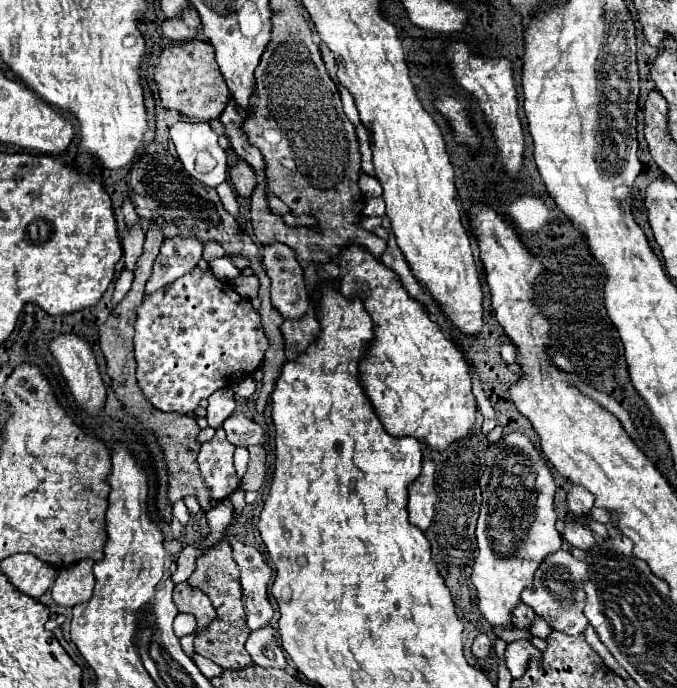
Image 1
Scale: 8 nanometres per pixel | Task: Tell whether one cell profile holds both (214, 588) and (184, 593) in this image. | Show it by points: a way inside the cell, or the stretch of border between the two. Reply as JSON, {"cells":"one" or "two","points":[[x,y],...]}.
{"cells":"two","points":[[187,582],[196,586],[201,592],[204,592],[217,611],[217,618],[205,630]]}

